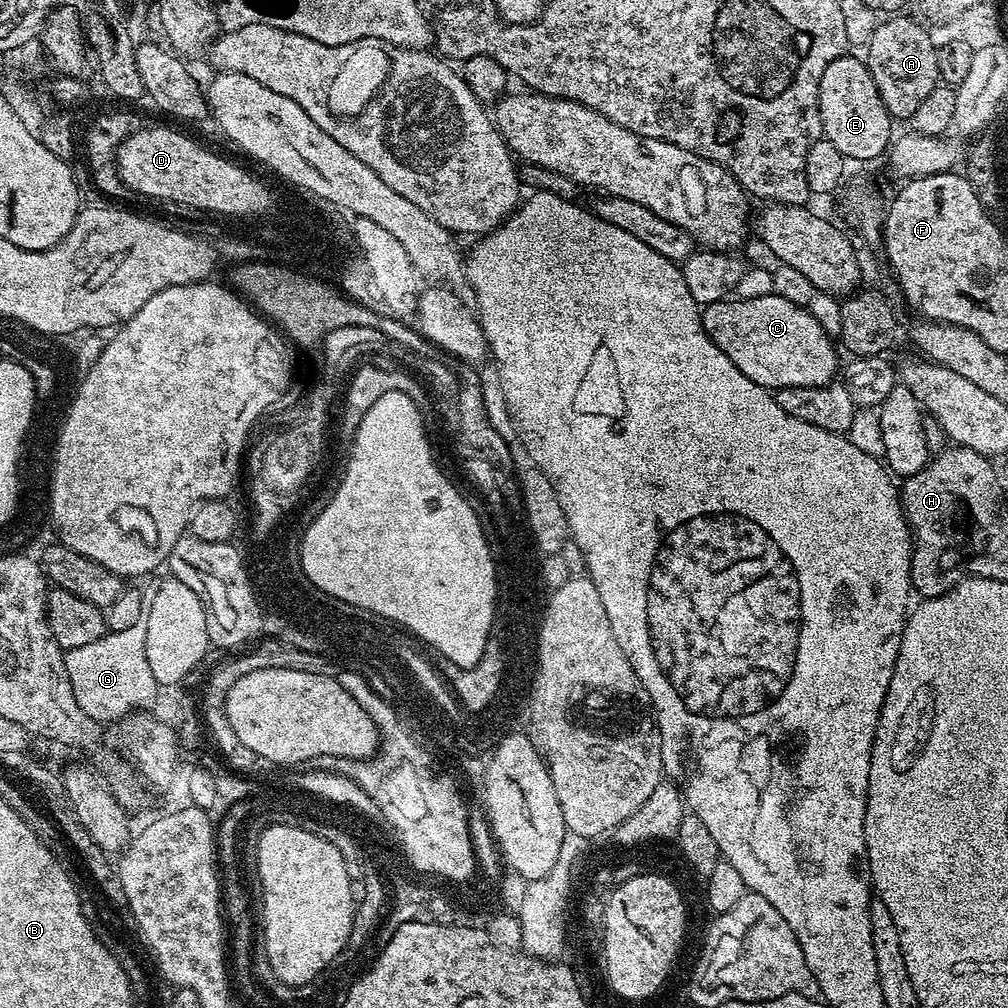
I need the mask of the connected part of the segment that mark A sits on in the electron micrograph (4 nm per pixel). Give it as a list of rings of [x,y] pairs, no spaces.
[[[892,14],[881,19],[884,21],[873,30],[872,37],[868,40],[868,56],[866,55],[870,78],[874,78],[874,86],[878,86],[878,94],[882,94],[882,106],[886,106],[886,110],[896,122],[911,121],[914,110],[918,110],[918,106],[930,95],[930,90],[934,90],[936,85],[941,83],[936,57],[937,41],[932,41],[931,34],[923,28],[925,25],[919,19],[911,20],[904,15],[908,14]]]

